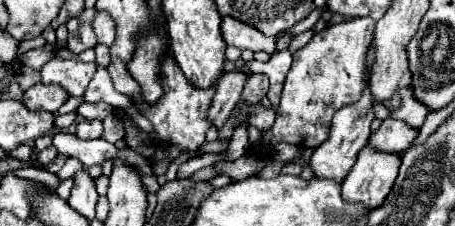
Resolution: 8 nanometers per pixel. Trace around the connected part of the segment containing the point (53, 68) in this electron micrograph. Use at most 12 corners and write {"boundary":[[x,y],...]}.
{"boundary":[[54,58],[40,70],[44,84],[82,96],[96,62]]}

